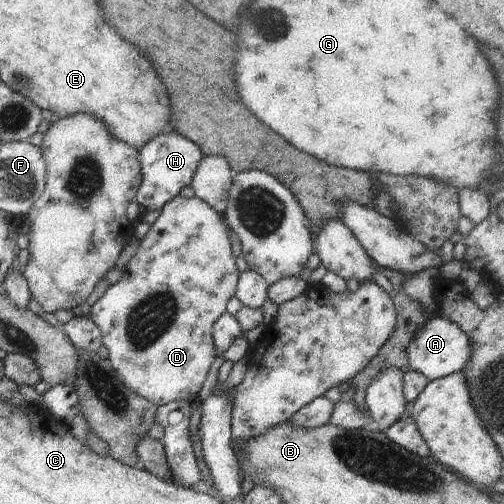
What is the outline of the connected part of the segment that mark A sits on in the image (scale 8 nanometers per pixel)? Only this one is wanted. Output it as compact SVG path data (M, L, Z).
M443 316L430 319L416 332L406 348L406 357L413 371L422 374L428 381L459 372L468 363L472 353L467 335L450 320Z

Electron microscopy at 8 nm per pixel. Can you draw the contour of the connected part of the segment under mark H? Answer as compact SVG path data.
M177 131L156 136L140 150L143 180L136 196L136 204L142 212L160 214L163 207L181 194L183 188L192 186L192 180L203 158L199 145Z

